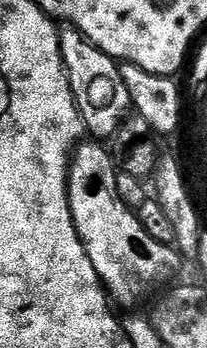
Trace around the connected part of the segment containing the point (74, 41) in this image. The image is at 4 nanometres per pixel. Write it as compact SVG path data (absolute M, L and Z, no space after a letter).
M74 28L59 30L57 53L63 57L60 58L61 65L67 73L73 100L79 109L86 133L95 140L113 139L119 126L133 110L129 88L125 88L125 80L121 80L120 63L98 50L80 30Z

